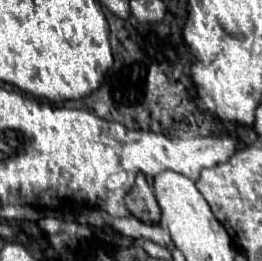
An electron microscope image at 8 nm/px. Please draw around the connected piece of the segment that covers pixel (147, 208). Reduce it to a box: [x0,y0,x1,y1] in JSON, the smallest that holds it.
[125,174,161,222]

